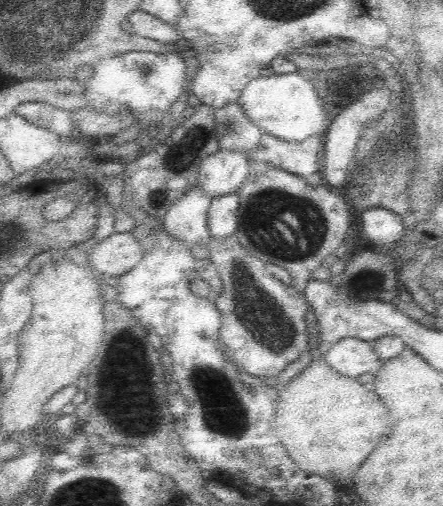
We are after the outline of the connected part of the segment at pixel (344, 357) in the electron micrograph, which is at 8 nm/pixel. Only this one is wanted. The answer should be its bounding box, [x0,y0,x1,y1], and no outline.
[324,337,379,378]

